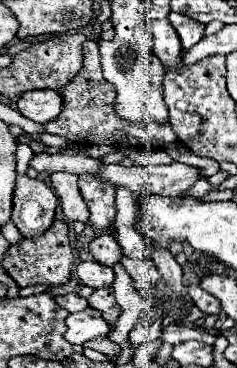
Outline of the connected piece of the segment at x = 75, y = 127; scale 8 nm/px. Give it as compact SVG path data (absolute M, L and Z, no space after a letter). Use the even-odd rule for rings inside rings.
M87 40L83 44L83 68L75 76L67 88L61 88L59 94L63 96L63 112L47 122L43 128L51 134L59 134L75 144L111 144L111 146L123 146L123 148L137 148L137 146L153 146L153 148L165 148L167 144L177 142L175 132L169 124L145 124L139 128L139 124L127 124L127 120L119 120L115 116L115 88L107 80L103 80L101 64L99 64L99 46L93 40Z

